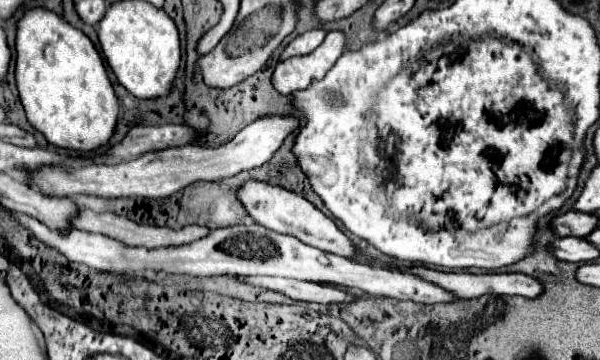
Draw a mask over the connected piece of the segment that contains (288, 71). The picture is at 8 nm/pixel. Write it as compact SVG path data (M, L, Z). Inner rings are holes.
M331 31L325 41L305 57L289 57L279 61L273 73L273 87L281 95L291 95L293 91L305 89L311 79L321 79L345 51L345 33Z

